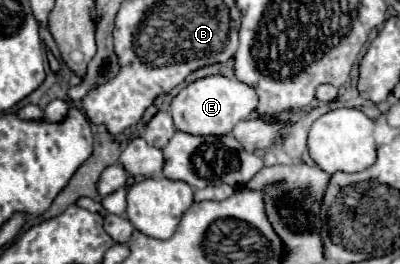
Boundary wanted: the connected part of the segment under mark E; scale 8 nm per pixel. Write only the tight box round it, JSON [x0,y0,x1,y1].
[170,74,258,136]

